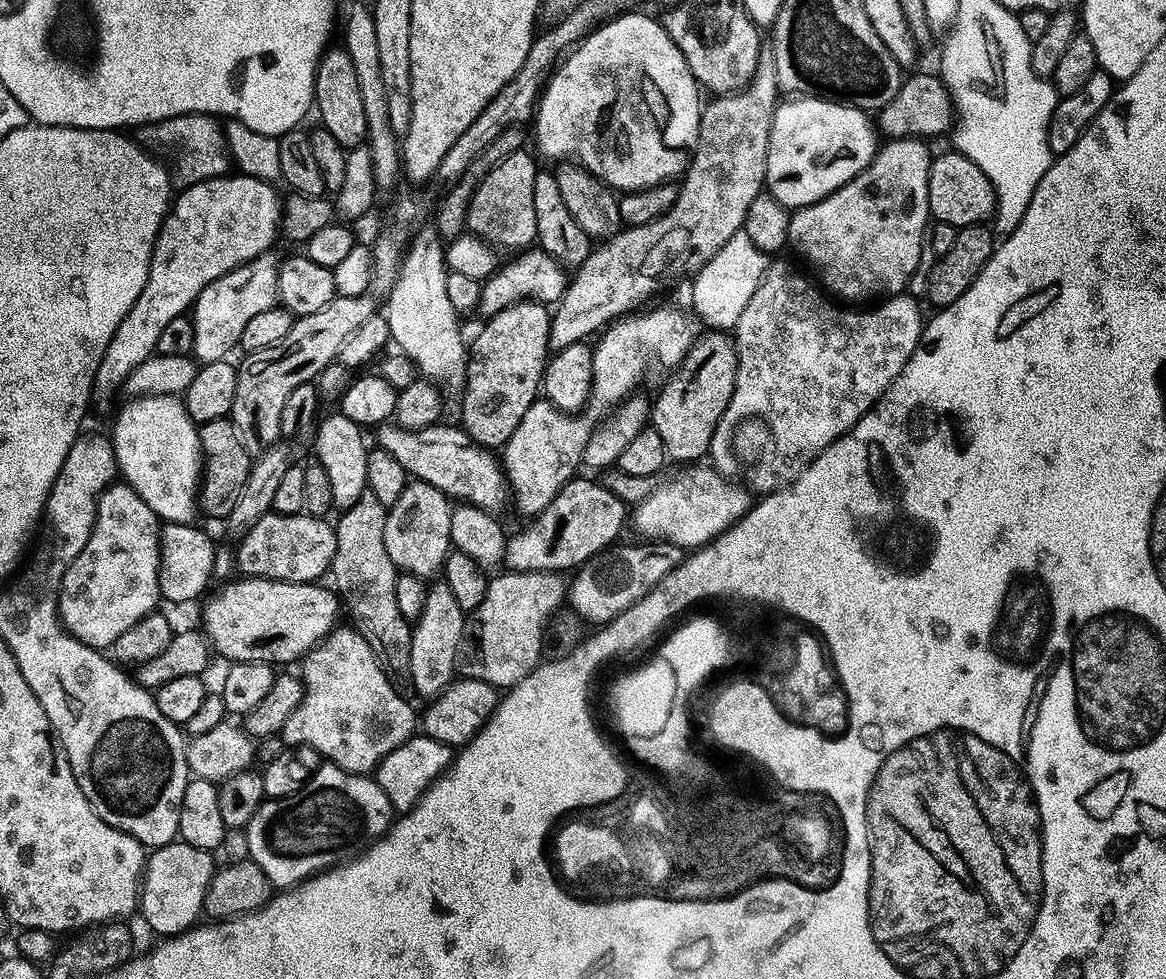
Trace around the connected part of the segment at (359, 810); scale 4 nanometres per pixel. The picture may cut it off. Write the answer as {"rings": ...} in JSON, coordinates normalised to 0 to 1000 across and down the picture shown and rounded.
{"rings":[[[278,778],[266,795],[266,799],[259,803],[259,807],[245,815],[227,816],[218,828],[213,845],[208,849],[213,865],[213,877],[224,887],[234,908],[243,909],[250,906],[251,903],[258,903],[272,891],[280,891],[298,879],[300,874],[298,850],[306,850],[307,853],[313,854],[313,859],[322,860],[336,845],[337,841],[338,826],[334,815],[328,811],[328,803],[324,803],[318,792],[298,789],[288,780]]]}

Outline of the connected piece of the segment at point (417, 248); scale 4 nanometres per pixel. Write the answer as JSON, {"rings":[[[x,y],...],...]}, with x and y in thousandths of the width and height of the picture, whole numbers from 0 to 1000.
{"rings":[[[361,232],[354,240],[353,249],[350,252],[341,284],[331,307],[335,350],[356,370],[357,379],[361,385],[376,390],[378,397],[385,396],[386,399],[394,401],[400,387],[401,361],[400,347],[395,344],[395,331],[391,328],[394,327],[393,320],[389,317],[389,313],[386,313],[386,304],[383,300],[383,284],[386,277],[383,269],[383,253],[373,232],[363,233]]]}

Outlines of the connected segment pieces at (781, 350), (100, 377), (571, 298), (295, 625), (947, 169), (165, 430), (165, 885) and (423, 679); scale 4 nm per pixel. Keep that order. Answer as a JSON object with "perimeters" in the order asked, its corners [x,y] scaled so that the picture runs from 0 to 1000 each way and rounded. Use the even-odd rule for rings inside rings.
{"perimeters":[[[[672,266],[667,267],[666,270],[666,267],[660,269],[650,296],[647,296],[647,304],[643,304],[640,317],[636,317],[636,325],[633,325],[630,336],[631,361],[633,362],[633,382],[630,386],[630,402],[626,407],[626,415],[623,415],[623,419],[619,423],[619,427],[616,427],[616,435],[612,439],[609,473],[621,486],[637,492],[646,504],[652,503],[648,505],[664,503],[666,499],[672,498],[675,494],[679,493],[692,480],[693,473],[699,466],[705,460],[708,460],[708,456],[714,454],[719,446],[726,444],[750,416],[751,410],[761,400],[763,390],[767,390],[767,386],[770,386],[770,382],[774,382],[774,374],[777,374],[780,362],[784,362],[784,358],[789,352],[789,343],[792,339],[794,323],[789,320],[790,307],[781,300],[766,301],[763,308],[752,309],[755,311],[752,315],[744,315],[748,313],[721,313],[711,305],[699,289],[697,290],[681,271],[675,270]]],[[[208,178],[202,179],[170,185],[159,191],[155,200],[152,199],[147,205],[144,220],[141,222],[137,237],[134,240],[134,250],[130,252],[130,271],[127,274],[125,292],[122,292],[122,300],[118,300],[115,313],[111,313],[108,325],[101,329],[101,337],[98,337],[94,353],[91,353],[87,370],[84,370],[82,385],[79,387],[79,399],[83,410],[93,409],[99,399],[102,401],[105,397],[111,382],[134,360],[139,337],[149,325],[159,322],[167,311],[170,300],[180,292],[180,288],[190,284],[190,280],[201,276],[205,270],[214,268],[234,252],[233,248],[241,236],[242,200],[236,196],[237,192],[232,187]]],[[[655,47],[653,48],[650,67],[641,90],[636,90],[625,98],[614,98],[608,106],[606,103],[603,107],[597,153],[593,157],[593,164],[590,166],[589,176],[585,181],[583,197],[578,210],[571,220],[565,221],[561,227],[536,232],[527,241],[512,248],[503,264],[497,269],[497,274],[490,279],[487,295],[477,307],[475,318],[473,320],[473,332],[470,342],[470,353],[473,360],[482,358],[490,351],[498,350],[499,344],[508,345],[512,342],[513,335],[508,332],[508,319],[503,315],[503,311],[512,311],[515,314],[511,319],[511,329],[515,335],[521,334],[524,329],[546,316],[551,306],[557,305],[566,294],[563,286],[576,286],[579,282],[588,281],[589,278],[591,280],[599,278],[604,269],[612,264],[612,259],[616,259],[616,255],[619,255],[619,251],[623,251],[623,247],[626,247],[626,243],[630,243],[630,239],[637,234],[640,215],[643,215],[643,206],[647,206],[648,199],[656,191],[655,175],[659,164],[662,122],[667,105],[666,94],[667,95],[668,90],[664,55],[661,48]],[[503,282],[508,290],[501,290]]],[[[205,591],[196,594],[200,597],[187,602],[185,606],[183,604],[174,614],[176,617],[173,645],[184,659],[184,665],[193,670],[193,675],[224,674],[234,680],[247,680],[250,674],[256,675],[264,669],[267,662],[279,654],[286,641],[289,640],[291,633],[288,632],[291,631],[292,625],[293,629],[293,614],[291,608],[284,600],[277,601],[277,596],[250,597],[248,592]]],[[[814,153],[808,158],[802,158],[799,162],[796,183],[796,210],[797,218],[805,228],[818,230],[821,233],[841,228],[848,224],[852,213],[855,213],[854,191],[834,163],[823,155]]],[[[126,403],[118,404],[109,410],[111,413],[104,419],[99,425],[99,434],[94,440],[94,448],[98,456],[98,464],[99,465],[99,477],[102,485],[105,487],[105,493],[111,494],[118,505],[118,509],[122,509],[122,513],[125,513],[125,517],[129,517],[129,521],[132,521],[132,525],[136,527],[138,532],[148,534],[148,537],[154,537],[151,535],[161,535],[167,527],[170,527],[170,499],[173,489],[173,463],[172,460],[172,443],[170,434],[161,426],[161,421],[158,417],[158,410],[154,403]]],[[[157,860],[141,862],[137,866],[130,867],[125,874],[125,890],[120,900],[120,914],[118,916],[119,935],[123,935],[123,940],[135,952],[135,957],[143,958],[151,956],[166,947],[172,939],[175,930],[177,909],[182,900],[184,890],[183,871],[167,866]]],[[[380,594],[372,596],[365,607],[365,615],[362,619],[362,627],[352,638],[353,651],[352,652],[352,693],[353,694],[353,706],[358,712],[373,713],[379,704],[388,698],[393,686],[393,671],[395,669],[395,657],[396,656],[396,644],[400,626],[393,614],[386,599]]]]}

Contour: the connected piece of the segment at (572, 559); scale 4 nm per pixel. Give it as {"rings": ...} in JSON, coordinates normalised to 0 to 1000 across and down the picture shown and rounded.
{"rings":[[[491,488],[461,527],[452,532],[447,543],[435,549],[431,575],[441,584],[486,585],[529,555],[532,542],[537,539],[537,516],[517,493]]]}

